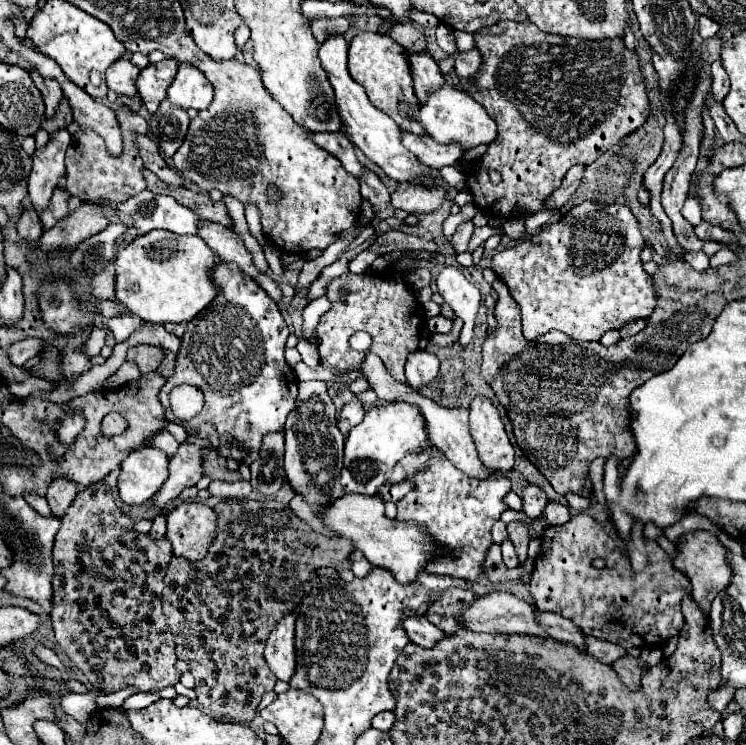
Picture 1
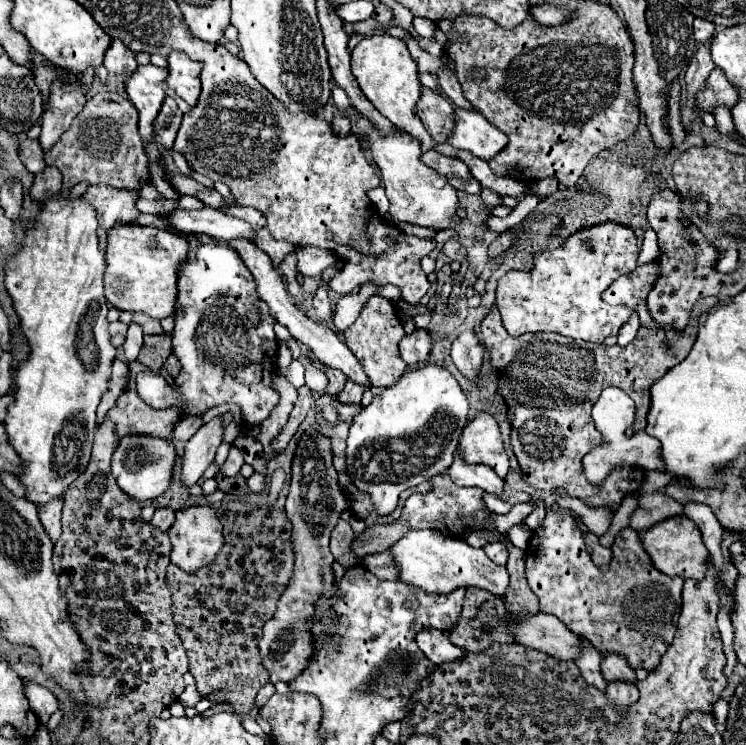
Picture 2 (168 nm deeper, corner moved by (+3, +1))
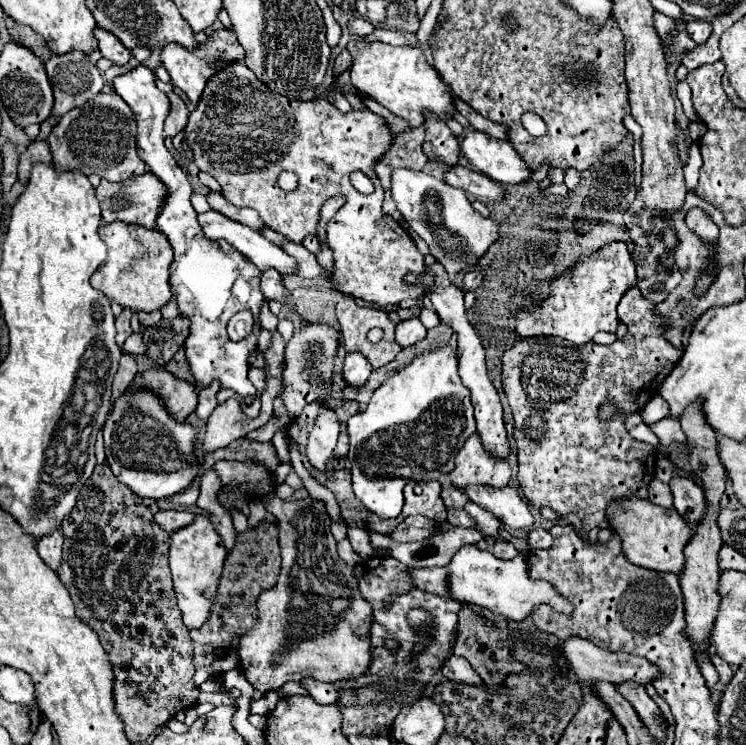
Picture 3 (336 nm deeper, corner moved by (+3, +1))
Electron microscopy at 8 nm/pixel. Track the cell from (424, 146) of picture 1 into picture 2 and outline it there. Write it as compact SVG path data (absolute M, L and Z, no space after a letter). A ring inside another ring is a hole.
M429 150L421 156L421 160L433 168L435 172L439 172L441 176L445 176L449 180L449 184L453 184L455 190L461 190L461 192L467 192L467 194L477 194L481 190L481 184L471 178L471 172L469 168L457 160L457 158L447 158L435 150Z

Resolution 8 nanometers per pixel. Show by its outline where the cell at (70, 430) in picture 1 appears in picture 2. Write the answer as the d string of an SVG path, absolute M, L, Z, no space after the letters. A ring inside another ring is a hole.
M53 194L51 200L45 200L35 216L33 224L27 224L25 230L25 240L21 244L21 250L15 252L13 256L7 258L5 262L5 288L13 300L13 308L19 316L21 322L21 332L29 342L29 358L25 362L21 362L15 368L15 400L13 404L7 406L7 418L3 420L3 426L7 430L9 436L9 444L17 450L17 456L23 460L23 470L17 474L19 482L25 488L25 498L35 504L35 506L45 506L45 502L51 502L55 498L63 498L69 484L73 484L73 480L77 476L81 476L81 472L85 472L87 464L89 464L89 456L91 456L91 446L93 446L93 434L95 434L95 410L101 402L101 396L107 392L109 388L109 380L111 380L111 364L117 358L117 348L111 344L109 340L109 332L107 332L107 300L103 296L103 272L105 272L105 256L99 250L99 236L97 236L97 212L95 208L83 200L83 196L77 198L69 198L59 194Z

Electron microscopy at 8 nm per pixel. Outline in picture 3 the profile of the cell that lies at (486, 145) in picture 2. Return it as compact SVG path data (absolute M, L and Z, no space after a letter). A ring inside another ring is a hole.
M469 130L461 140L461 152L471 166L495 182L523 184L531 176L531 168L517 156L509 140Z

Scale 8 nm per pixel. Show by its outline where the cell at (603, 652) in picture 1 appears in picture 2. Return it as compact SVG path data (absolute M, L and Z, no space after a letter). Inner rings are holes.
M605 654L603 662L601 662L601 670L605 680L629 680L629 682L637 682L635 672L629 668L629 664L625 662L623 656L619 654Z

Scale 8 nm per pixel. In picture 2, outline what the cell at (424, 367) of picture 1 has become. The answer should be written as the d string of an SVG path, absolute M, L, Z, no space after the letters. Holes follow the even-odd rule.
M417 328L413 334L405 334L405 338L399 344L399 350L401 350L401 358L409 366L425 364L429 358L429 350L431 350L429 332L423 328Z

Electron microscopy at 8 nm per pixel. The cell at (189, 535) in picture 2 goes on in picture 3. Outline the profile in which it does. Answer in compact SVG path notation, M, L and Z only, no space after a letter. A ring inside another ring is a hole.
M197 514L189 526L179 528L171 534L169 570L173 576L173 588L177 594L179 608L183 612L183 622L187 628L199 628L207 620L213 596L217 592L217 580L221 576L225 556L227 550L223 546L223 540L211 524L211 518L205 514Z

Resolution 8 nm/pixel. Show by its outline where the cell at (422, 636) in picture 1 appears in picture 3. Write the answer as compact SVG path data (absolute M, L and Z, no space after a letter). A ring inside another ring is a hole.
M451 656L443 664L441 672L447 680L459 680L465 684L483 684L483 680L477 676L477 672L471 668L471 664L461 656Z

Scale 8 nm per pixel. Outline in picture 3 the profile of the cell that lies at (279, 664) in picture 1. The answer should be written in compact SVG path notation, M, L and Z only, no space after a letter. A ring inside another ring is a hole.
M301 498L301 500L279 500L269 502L269 510L279 522L279 544L281 544L281 574L269 592L259 596L259 624L253 632L241 638L239 660L245 678L253 688L261 692L277 690L289 680L303 680L305 676L335 682L351 676L361 676L369 666L369 626L371 608L361 598L353 570L343 564L335 550L335 538L331 534L331 518L323 500Z

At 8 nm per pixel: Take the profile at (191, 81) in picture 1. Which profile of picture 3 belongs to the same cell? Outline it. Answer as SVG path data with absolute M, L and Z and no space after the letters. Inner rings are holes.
M231 30L213 32L211 38L197 48L197 52L189 52L187 48L181 48L181 44L167 44L161 52L161 62L171 76L171 84L181 88L187 94L187 98L191 100L191 104L199 102L199 96L201 96L209 76L213 76L213 72L217 72L217 68L223 68L223 64L229 64L233 60L243 60L243 58L245 58L245 52L243 52L241 44L237 44L237 38L233 36Z

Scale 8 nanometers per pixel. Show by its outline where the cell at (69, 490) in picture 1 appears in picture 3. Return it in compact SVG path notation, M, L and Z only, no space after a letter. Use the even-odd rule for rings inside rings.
M61 528L53 530L51 534L47 536L41 536L39 542L37 542L37 550L39 550L39 556L53 568L57 570L57 564L61 562L61 546L63 546L63 532Z

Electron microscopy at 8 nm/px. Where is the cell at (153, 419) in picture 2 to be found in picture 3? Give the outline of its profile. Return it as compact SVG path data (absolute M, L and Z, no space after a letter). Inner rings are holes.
M149 368L141 374L135 376L135 380L131 382L129 390L133 392L133 388L149 388L153 390L155 396L161 398L161 402L165 404L169 416L177 422L185 422L187 416L195 410L197 406L197 392L191 384L175 378L173 374L169 374L167 370L161 368Z

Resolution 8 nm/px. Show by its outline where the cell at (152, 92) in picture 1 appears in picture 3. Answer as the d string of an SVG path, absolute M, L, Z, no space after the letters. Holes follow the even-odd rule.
M137 66L131 72L117 76L113 80L115 92L131 106L137 120L137 154L139 158L149 166L149 172L153 172L167 188L159 218L157 218L157 230L161 230L175 252L175 260L171 264L171 290L175 294L177 306L181 316L189 318L189 338L185 340L185 356L191 368L191 374L195 376L197 384L195 390L201 392L207 388L213 380L221 382L221 388L231 388L239 396L247 396L247 354L253 354L257 350L257 336L259 332L253 330L247 340L233 342L227 336L227 322L229 318L249 308L255 316L259 316L261 304L265 296L259 290L259 268L249 262L243 254L239 254L233 246L229 246L225 240L213 242L207 240L199 222L197 212L193 210L189 198L193 194L193 188L181 170L181 166L175 162L173 154L163 144L163 122L169 112L169 98L165 92L161 92L155 84L157 76L147 66ZM243 278L245 286L235 286L237 280Z

